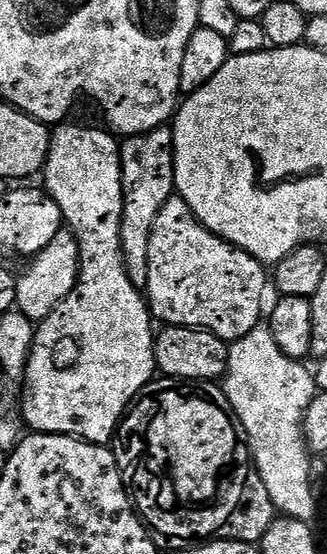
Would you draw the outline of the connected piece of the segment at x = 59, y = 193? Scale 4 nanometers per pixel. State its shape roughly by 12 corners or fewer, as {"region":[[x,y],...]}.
{"region":[[64,123],[43,188],[78,239],[35,326],[32,433],[113,444],[157,376],[124,270],[120,145]]}

